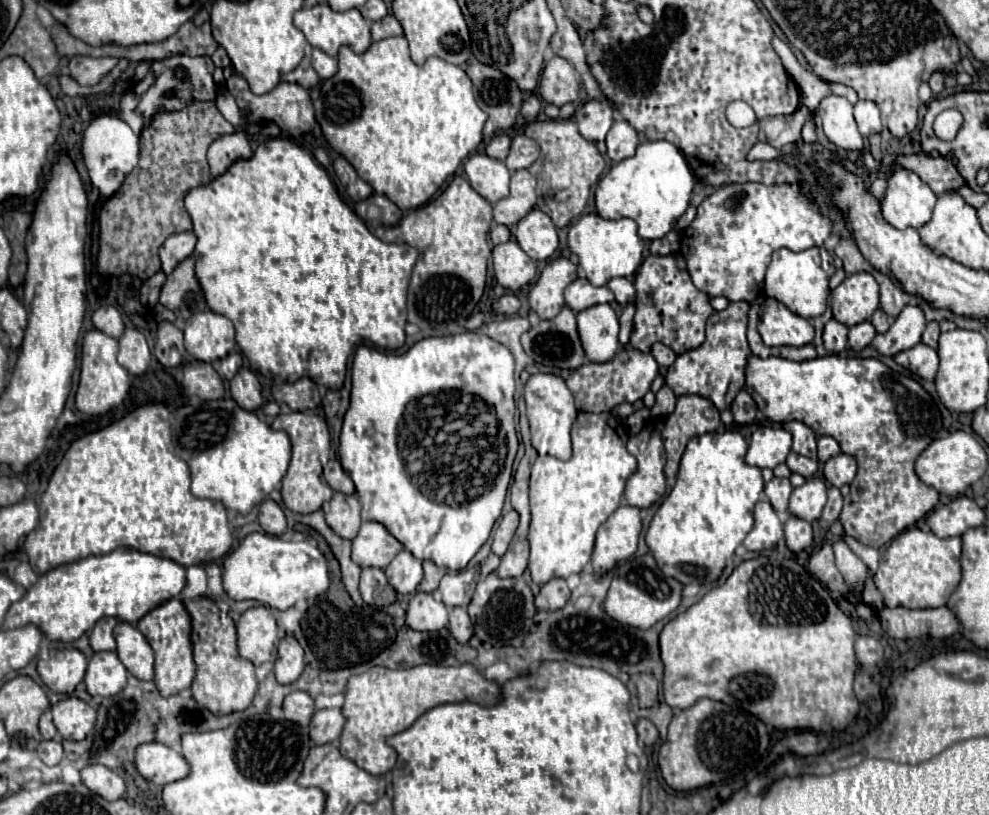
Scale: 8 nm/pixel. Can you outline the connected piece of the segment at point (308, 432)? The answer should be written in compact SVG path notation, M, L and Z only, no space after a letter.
M294 411L278 415L272 423L272 429L286 431L292 441L292 461L286 477L282 479L284 505L296 513L314 513L322 509L322 505L334 495L322 475L330 451L330 433L326 420L313 411Z

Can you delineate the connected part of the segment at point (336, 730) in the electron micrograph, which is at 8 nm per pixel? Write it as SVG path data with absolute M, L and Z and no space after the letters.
M340 709L316 711L310 721L310 739L316 745L332 743L340 737L342 727L344 727L344 717L342 717Z

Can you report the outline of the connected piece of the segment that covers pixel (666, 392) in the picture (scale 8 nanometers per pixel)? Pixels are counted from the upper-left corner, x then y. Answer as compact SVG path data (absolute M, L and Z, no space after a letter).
M662 385L662 389L656 393L656 405L652 407L654 417L668 417L676 407L676 395L670 391L670 387Z

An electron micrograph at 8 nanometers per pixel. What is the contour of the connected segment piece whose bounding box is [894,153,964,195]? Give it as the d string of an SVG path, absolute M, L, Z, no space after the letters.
M926 153L897 155L894 163L920 175L920 179L928 183L936 195L944 195L946 191L964 185L964 179L956 171L956 167L944 157L930 157Z

